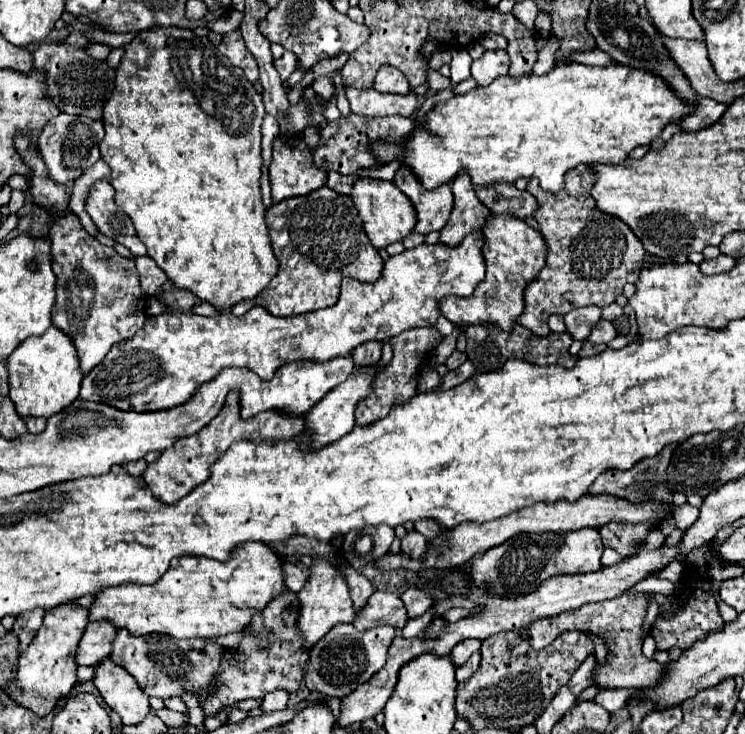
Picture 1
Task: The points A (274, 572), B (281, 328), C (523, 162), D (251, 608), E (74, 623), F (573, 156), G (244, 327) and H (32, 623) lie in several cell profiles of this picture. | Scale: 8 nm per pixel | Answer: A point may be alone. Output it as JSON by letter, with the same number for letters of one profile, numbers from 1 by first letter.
{"A":1,"B":2,"C":3,"D":1,"E":4,"F":3,"G":2,"H":5}

